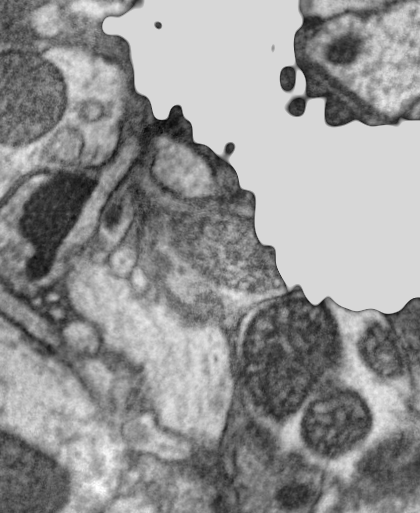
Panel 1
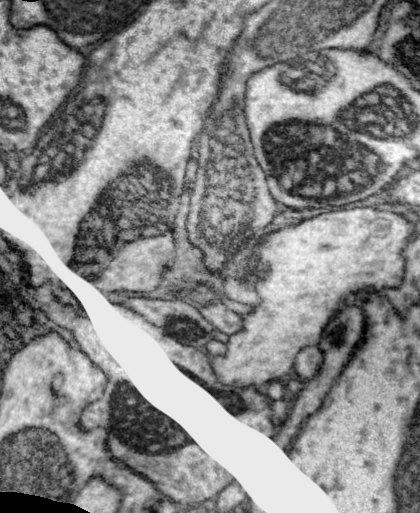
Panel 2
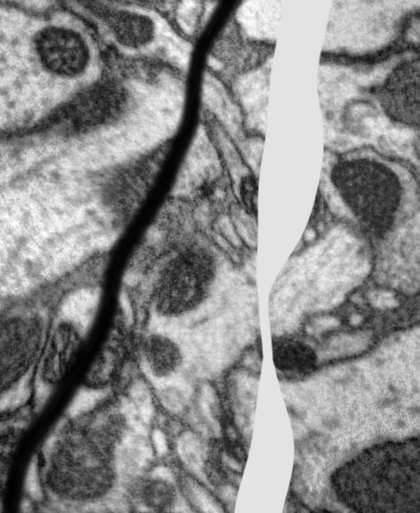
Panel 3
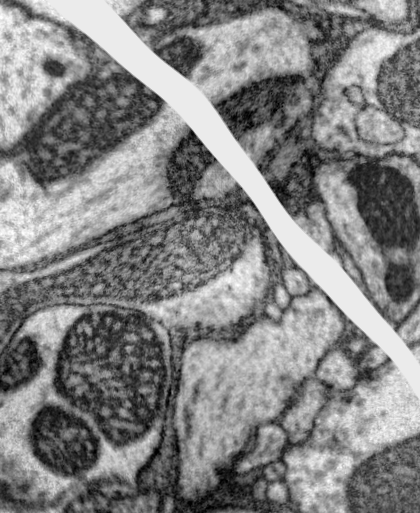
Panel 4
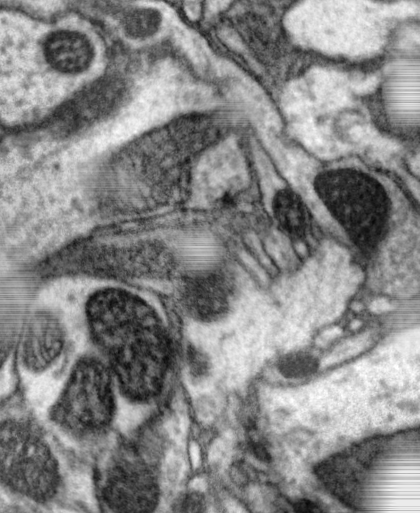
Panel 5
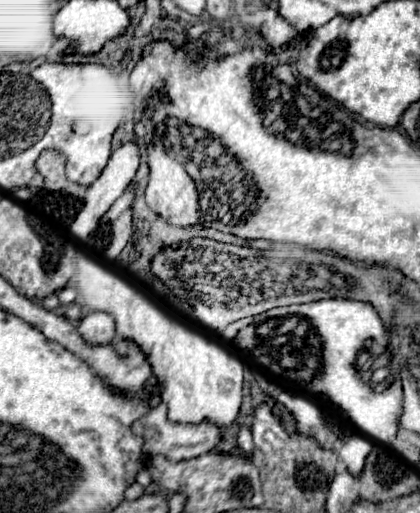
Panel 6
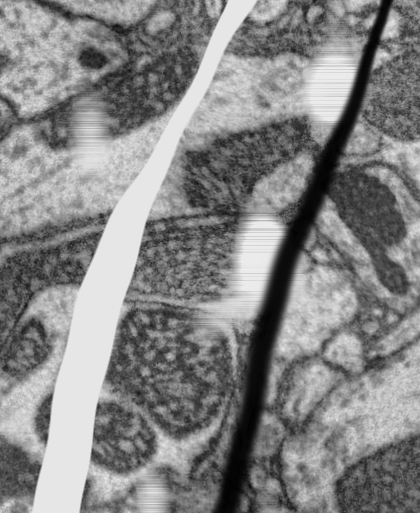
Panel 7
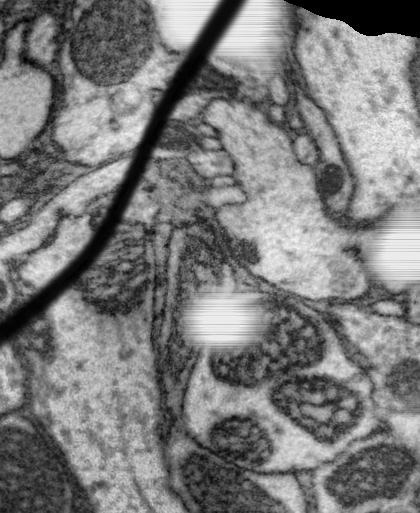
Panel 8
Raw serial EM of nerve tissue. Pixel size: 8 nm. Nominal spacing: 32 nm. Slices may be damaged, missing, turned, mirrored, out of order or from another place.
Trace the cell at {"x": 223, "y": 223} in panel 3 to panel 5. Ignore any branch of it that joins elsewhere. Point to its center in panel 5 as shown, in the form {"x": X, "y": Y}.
{"x": 252, "y": 242}

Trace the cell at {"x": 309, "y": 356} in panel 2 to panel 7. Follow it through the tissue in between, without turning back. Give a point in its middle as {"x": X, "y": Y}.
{"x": 346, "y": 353}

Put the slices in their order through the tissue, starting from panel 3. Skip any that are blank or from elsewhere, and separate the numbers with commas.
3, 5, 8, 2, 6, 1, 7, 4

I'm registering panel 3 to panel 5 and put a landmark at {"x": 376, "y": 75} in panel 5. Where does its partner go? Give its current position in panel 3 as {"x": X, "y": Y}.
{"x": 383, "y": 66}

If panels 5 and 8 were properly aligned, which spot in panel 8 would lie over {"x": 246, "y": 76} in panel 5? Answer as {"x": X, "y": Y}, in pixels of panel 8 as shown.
{"x": 59, "y": 198}

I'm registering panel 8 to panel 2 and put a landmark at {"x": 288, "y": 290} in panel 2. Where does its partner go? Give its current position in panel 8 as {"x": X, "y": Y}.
{"x": 276, "y": 212}

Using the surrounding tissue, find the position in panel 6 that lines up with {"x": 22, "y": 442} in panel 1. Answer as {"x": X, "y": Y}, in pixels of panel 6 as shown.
{"x": 29, "y": 431}

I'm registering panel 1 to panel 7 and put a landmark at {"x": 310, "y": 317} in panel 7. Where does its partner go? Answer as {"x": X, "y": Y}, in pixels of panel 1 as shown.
{"x": 115, "y": 323}

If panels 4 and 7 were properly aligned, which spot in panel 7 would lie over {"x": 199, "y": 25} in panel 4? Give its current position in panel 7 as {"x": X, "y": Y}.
{"x": 203, "y": 39}

